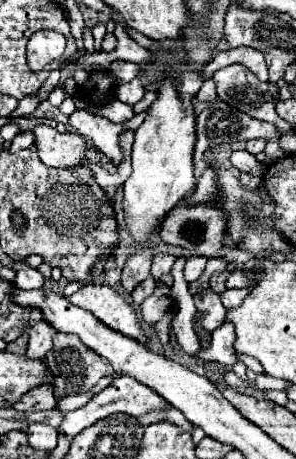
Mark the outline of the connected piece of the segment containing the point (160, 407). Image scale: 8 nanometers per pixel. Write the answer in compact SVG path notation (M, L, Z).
M121 375L117 377L109 387L105 387L101 393L97 393L85 407L81 409L75 409L75 411L69 411L63 425L57 429L61 433L65 433L69 439L73 439L79 431L83 431L85 427L93 425L95 421L107 417L107 415L113 415L113 413L129 413L129 415L135 415L135 417L141 417L141 415L147 415L147 413L165 413L167 409L171 409L171 405L159 395L155 393L153 389L141 385L139 381L135 381L133 377L127 377L127 375Z

